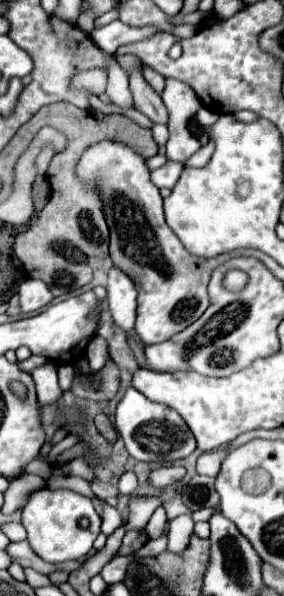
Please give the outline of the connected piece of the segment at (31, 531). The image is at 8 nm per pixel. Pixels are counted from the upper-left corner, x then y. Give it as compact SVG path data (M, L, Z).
M42 488L34 492L22 508L22 526L28 532L32 550L46 562L80 560L88 556L96 536L100 534L100 516L96 514L92 500L74 490L50 490Z

